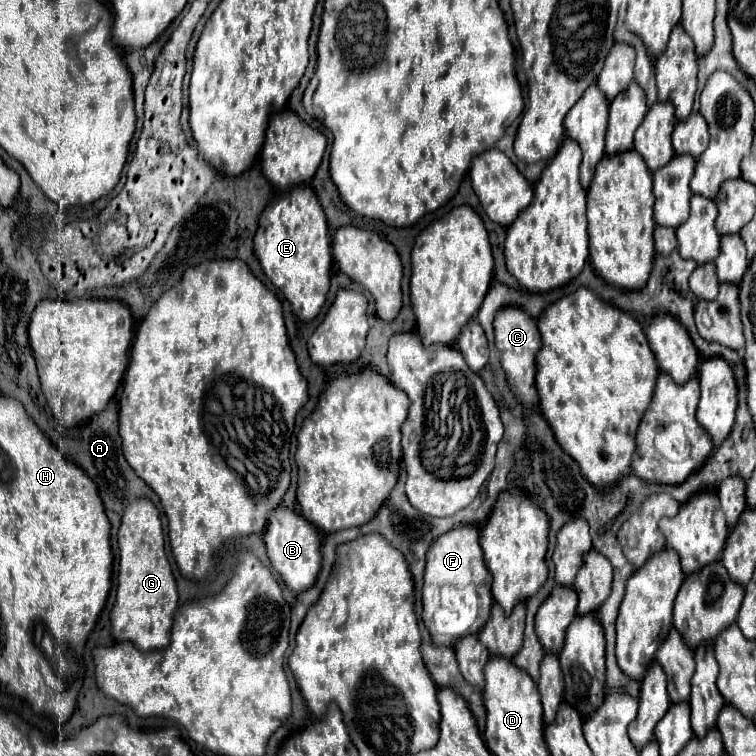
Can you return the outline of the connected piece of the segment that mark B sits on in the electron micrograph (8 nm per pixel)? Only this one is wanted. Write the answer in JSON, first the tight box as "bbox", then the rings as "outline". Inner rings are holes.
{"bbox":[264,506,322,594],"outline":[[[278,506],[272,512],[272,518],[266,526],[264,542],[268,548],[268,558],[272,562],[272,568],[280,574],[282,582],[294,594],[308,590],[316,582],[316,576],[320,572],[320,564],[322,564],[322,552],[320,552],[322,538],[320,538],[320,532],[302,514],[294,512],[292,508]]]}

